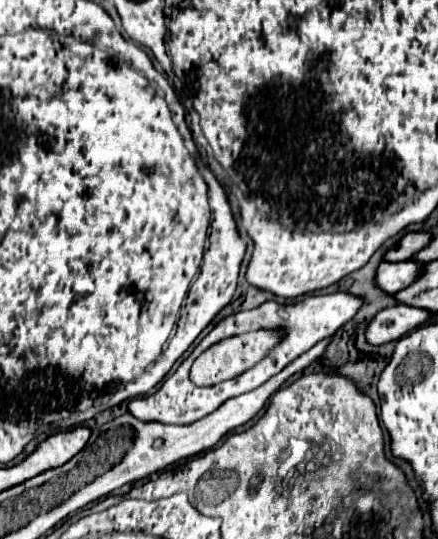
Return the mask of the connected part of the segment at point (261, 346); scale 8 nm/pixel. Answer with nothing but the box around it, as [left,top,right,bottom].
[191,329,285,387]

